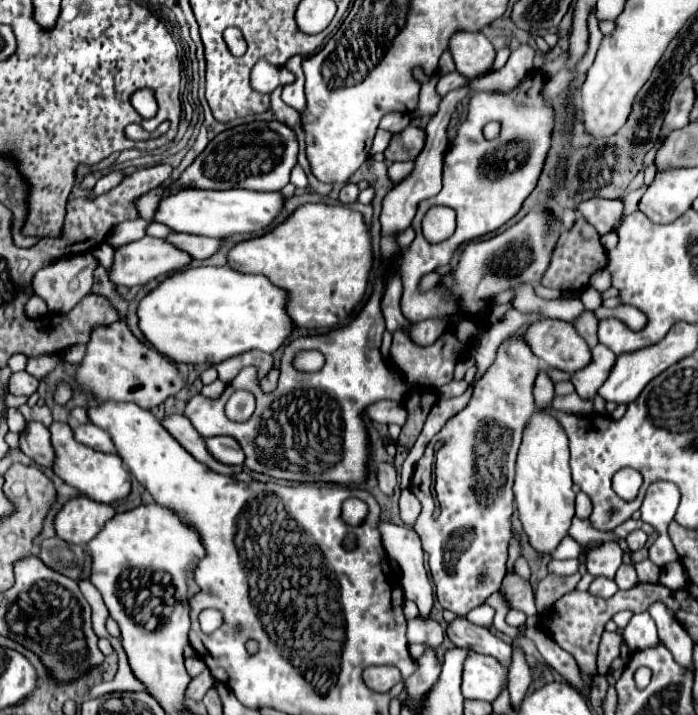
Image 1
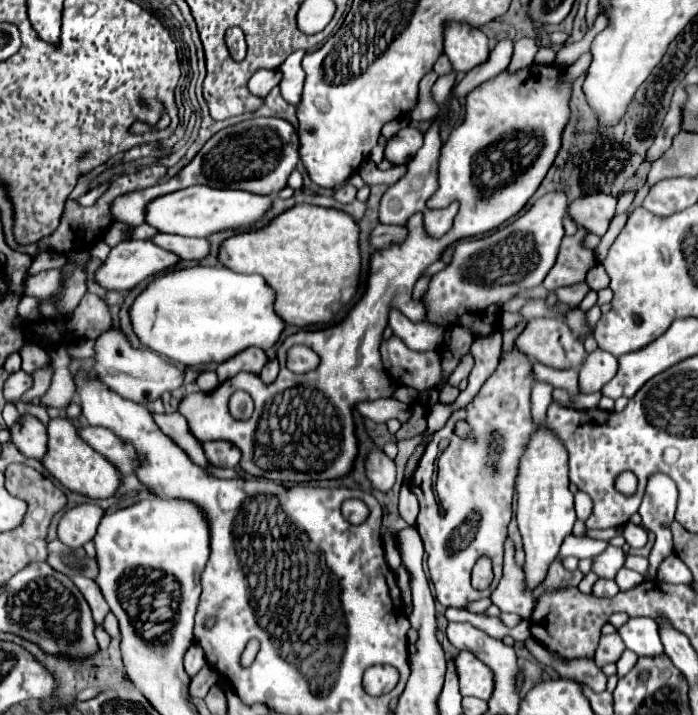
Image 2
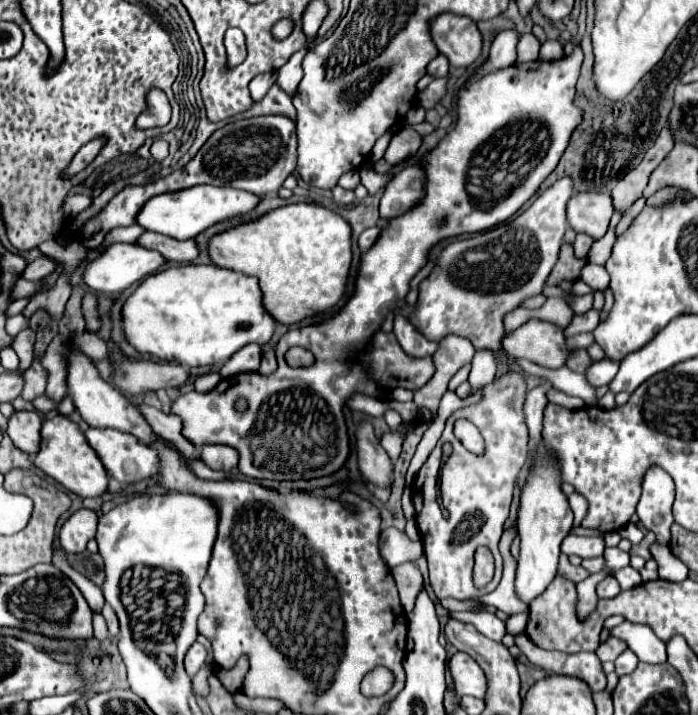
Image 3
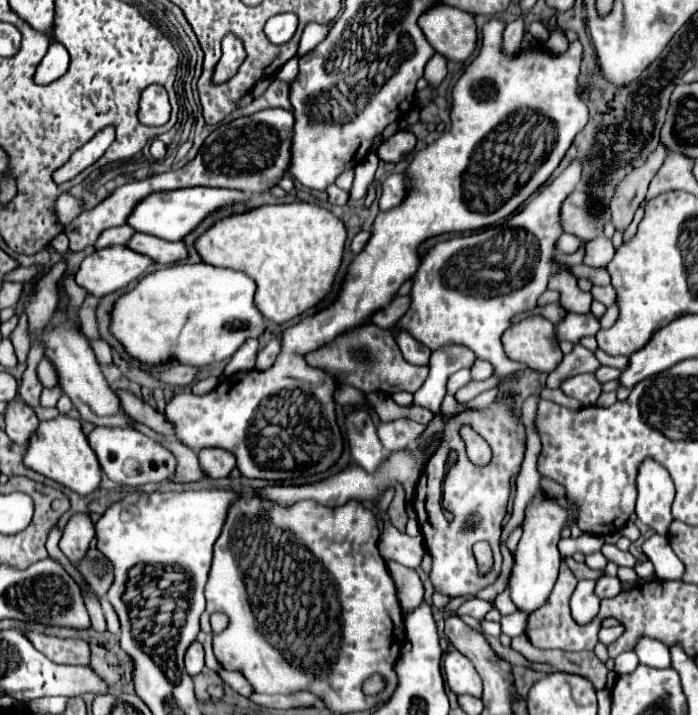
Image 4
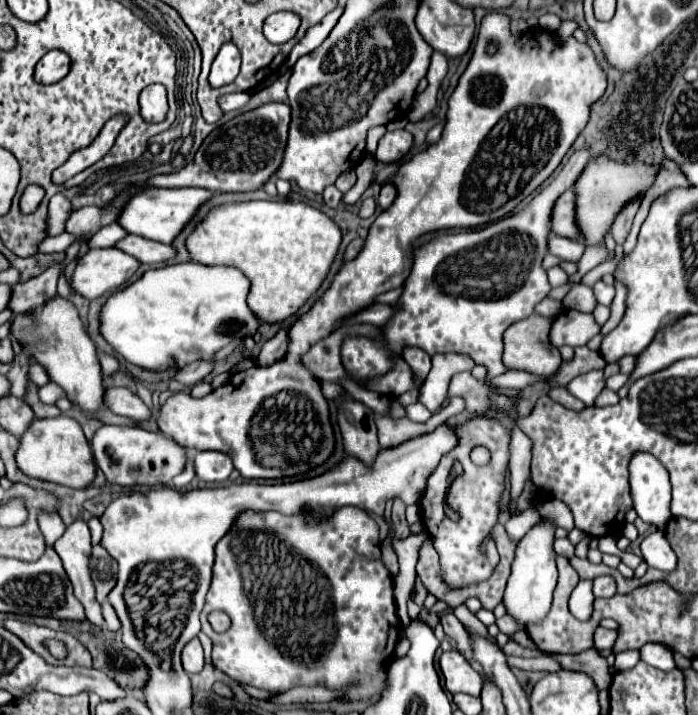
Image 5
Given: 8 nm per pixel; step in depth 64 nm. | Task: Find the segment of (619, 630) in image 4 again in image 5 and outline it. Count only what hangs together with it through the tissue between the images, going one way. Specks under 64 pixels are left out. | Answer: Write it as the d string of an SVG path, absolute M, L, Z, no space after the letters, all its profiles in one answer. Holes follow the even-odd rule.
M600 626L594 634L594 644L596 644L596 648L612 648L616 636L618 636L618 630L608 630L608 628Z

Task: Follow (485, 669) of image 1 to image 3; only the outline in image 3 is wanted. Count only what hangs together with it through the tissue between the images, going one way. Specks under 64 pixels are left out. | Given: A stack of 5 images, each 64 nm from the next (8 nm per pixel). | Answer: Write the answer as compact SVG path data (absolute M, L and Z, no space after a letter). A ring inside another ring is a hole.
M456 652L448 660L448 668L454 680L454 690L458 696L474 696L474 698L484 698L486 696L486 680L484 672L480 672L480 666L472 656L464 652Z

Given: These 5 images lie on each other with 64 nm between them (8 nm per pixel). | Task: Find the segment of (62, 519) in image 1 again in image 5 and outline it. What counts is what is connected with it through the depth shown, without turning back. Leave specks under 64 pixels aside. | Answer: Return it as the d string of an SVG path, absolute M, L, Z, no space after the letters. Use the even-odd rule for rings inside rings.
M74 520L66 532L56 540L54 550L64 562L64 570L68 572L70 582L74 584L74 594L86 608L86 616L92 624L104 626L100 604L94 596L94 586L88 572L90 560L90 528L84 520Z

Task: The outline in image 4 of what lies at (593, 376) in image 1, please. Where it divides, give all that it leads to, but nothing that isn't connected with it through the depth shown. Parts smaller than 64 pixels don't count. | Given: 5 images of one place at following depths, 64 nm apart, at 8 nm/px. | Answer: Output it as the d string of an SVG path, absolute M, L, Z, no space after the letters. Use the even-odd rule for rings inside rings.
M600 366L596 372L594 372L596 380L598 382L610 382L610 380L616 380L620 376L620 370L618 368L612 368L612 366Z

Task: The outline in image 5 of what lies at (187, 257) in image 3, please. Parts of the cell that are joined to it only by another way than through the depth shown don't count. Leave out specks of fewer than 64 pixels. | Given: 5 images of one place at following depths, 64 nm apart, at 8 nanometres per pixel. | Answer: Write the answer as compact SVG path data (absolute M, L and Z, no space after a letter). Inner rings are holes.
M128 234L124 240L116 244L116 248L124 250L126 254L138 258L142 264L150 264L150 266L176 258L176 248L172 244L160 244L156 240L148 240L136 234Z

